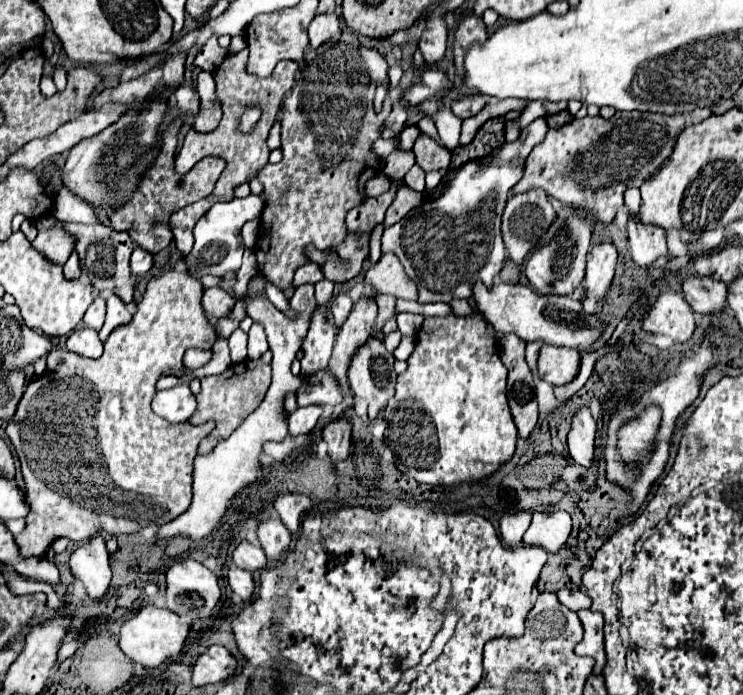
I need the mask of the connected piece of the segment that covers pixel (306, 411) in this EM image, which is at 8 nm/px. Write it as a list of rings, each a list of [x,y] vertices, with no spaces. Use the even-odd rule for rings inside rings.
[[[317,405],[295,409],[289,415],[289,435],[299,437],[303,433],[309,433],[317,425],[321,413],[323,413],[323,407],[317,407]]]

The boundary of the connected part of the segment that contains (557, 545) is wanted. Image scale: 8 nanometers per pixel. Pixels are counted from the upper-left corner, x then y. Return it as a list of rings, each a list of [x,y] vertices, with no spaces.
[[[535,511],[523,543],[543,547],[547,553],[557,553],[571,535],[571,517],[565,511]]]

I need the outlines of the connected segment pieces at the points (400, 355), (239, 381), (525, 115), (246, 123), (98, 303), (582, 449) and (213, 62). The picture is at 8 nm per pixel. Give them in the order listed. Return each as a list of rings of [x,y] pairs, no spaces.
[[[403,337],[395,349],[395,359],[407,359],[415,351],[415,337]]]
[[[267,351],[261,359],[257,361],[243,361],[237,365],[229,365],[221,375],[211,375],[201,379],[201,393],[197,395],[197,411],[190,417],[189,421],[193,424],[201,424],[206,421],[215,421],[217,427],[213,429],[211,437],[207,437],[199,444],[198,454],[211,453],[211,449],[227,439],[245,419],[251,415],[263,401],[267,389],[271,385],[271,351]]]
[[[533,101],[517,119],[513,121],[505,121],[505,129],[511,129],[511,127],[517,127],[517,129],[525,129],[527,125],[531,125],[531,121],[535,121],[537,117],[543,117],[545,115],[545,109],[543,109],[543,103],[541,101]]]
[[[253,107],[253,109],[247,109],[247,111],[243,113],[243,117],[241,117],[241,125],[239,125],[239,129],[241,129],[241,131],[251,131],[251,127],[253,127],[253,125],[257,123],[259,115],[261,115],[259,107]]]
[[[97,297],[91,307],[87,309],[85,317],[83,317],[83,323],[95,331],[99,331],[103,327],[103,321],[105,321],[105,299],[103,297]]]
[[[581,407],[579,413],[573,417],[573,425],[567,435],[567,447],[569,447],[571,457],[583,467],[593,465],[595,435],[597,435],[595,419],[591,417],[587,407]]]
[[[215,39],[207,41],[207,45],[199,51],[199,55],[195,57],[195,67],[205,69],[205,71],[213,71],[223,59],[225,59],[227,51],[219,47],[219,43]]]

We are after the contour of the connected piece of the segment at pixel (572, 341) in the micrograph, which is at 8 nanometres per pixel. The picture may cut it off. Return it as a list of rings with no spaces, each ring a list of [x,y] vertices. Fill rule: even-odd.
[[[483,283],[473,287],[473,297],[477,301],[479,311],[483,311],[485,319],[503,335],[515,333],[523,341],[543,341],[555,347],[569,347],[587,351],[591,349],[599,337],[605,333],[605,323],[599,321],[597,315],[589,315],[583,311],[583,301],[573,297],[557,297],[557,295],[539,295],[523,285],[507,285],[495,283],[493,289],[487,289]]]

